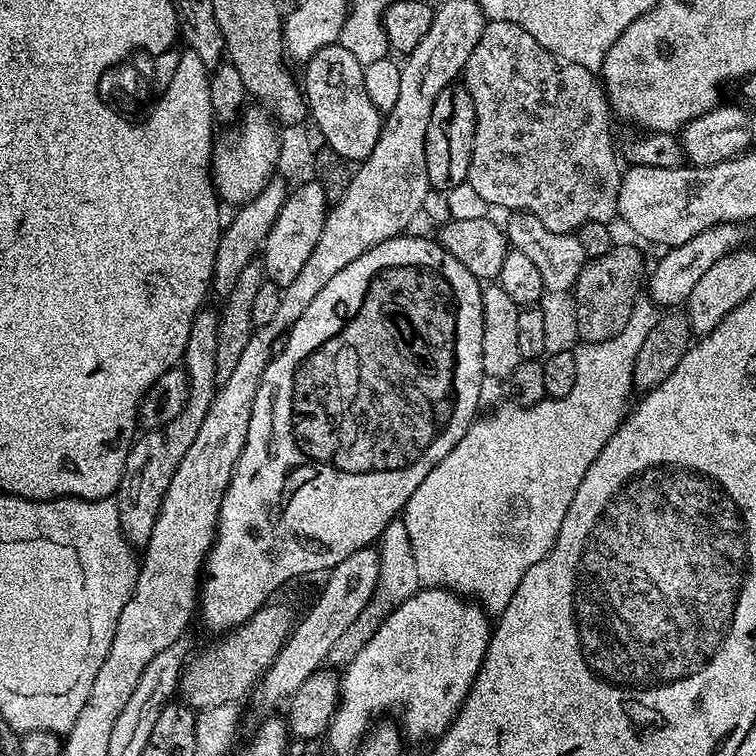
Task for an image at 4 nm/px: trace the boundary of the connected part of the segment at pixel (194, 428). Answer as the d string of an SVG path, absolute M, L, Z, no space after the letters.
M205 306L200 309L200 313L196 315L190 326L190 338L186 338L186 350L182 361L188 381L185 408L160 429L145 431L128 451L126 466L122 470L122 482L114 499L118 506L118 522L122 526L122 534L133 546L147 544L150 530L154 530L154 522L162 506L162 498L166 498L166 490L170 490L170 478L174 478L174 470L178 470L178 462L186 458L186 450L190 450L190 442L194 442L202 426L202 418L206 418L206 410L210 410L210 402L216 397L218 385L214 370L218 366L220 317L213 309L211 312L210 308Z

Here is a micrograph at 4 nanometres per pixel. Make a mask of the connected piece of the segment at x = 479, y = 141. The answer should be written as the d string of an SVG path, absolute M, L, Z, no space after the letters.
M488 20L482 30L482 38L478 38L478 46L474 46L470 58L466 62L462 73L464 89L473 100L474 114L476 115L476 129L474 130L473 154L470 158L467 187L472 187L472 192L480 200L493 204L496 208L508 208L509 213L529 212L534 218L540 219L550 230L555 232L575 233L586 222L602 222L608 224L617 219L618 190L620 189L620 177L622 164L618 159L618 148L612 145L612 124L614 117L608 106L608 94L604 91L604 85L598 79L597 73L586 66L571 64L565 60L559 60L550 50L538 46L522 26L514 26L514 22L502 22L501 20Z

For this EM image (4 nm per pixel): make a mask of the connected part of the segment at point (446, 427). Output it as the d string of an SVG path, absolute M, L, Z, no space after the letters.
M401 234L390 238L370 250L366 250L366 254L362 254L362 258L354 258L354 262L350 262L350 266L338 270L338 274L334 274L334 278L330 278L330 282L326 282L326 287L314 297L314 302L310 302L310 306L306 306L306 314L302 314L302 318L298 318L298 322L294 322L294 326L288 329L286 339L283 341L283 344L285 343L284 349L282 349L282 344L279 351L273 355L272 361L266 366L266 374L262 374L258 386L258 398L254 398L254 410L250 414L250 430L246 430L246 446L234 466L228 489L222 498L220 521L216 524L216 540L212 544L212 549L208 552L207 560L204 561L202 583L198 597L198 616L199 619L204 619L205 626L210 631L216 632L215 634L230 632L238 625L244 624L256 611L275 597L272 595L283 584L290 583L295 576L304 576L307 572L327 573L334 566L338 566L338 562L342 562L342 558L350 558L350 554L354 554L354 550L362 550L375 545L383 531L386 530L387 524L403 513L406 502L410 502L410 494L414 494L414 490L418 490L418 486L422 486L422 478L426 478L426 474L430 474L430 470L434 470L434 466L438 466L438 462L442 462L442 458L446 458L446 454L450 454L450 450L454 450L454 446L458 446L458 442L464 437L468 427L477 419L476 407L480 404L480 387L486 383L484 367L482 366L481 281L477 280L474 274L470 274L470 270L466 270L466 266L462 266L462 262L458 262L458 258L454 258L454 254L450 254L435 239L427 240L424 236L412 235Z

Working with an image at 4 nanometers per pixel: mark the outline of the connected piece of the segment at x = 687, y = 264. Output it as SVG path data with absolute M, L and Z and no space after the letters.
M719 224L710 230L702 230L702 234L694 234L694 238L690 238L690 242L682 246L667 249L646 280L646 292L652 303L657 306L665 304L663 307L668 310L683 305L690 290L694 290L694 285L698 283L698 278L702 278L702 274L706 274L706 270L710 270L710 266L714 266L718 258L745 243L742 229L740 224Z

